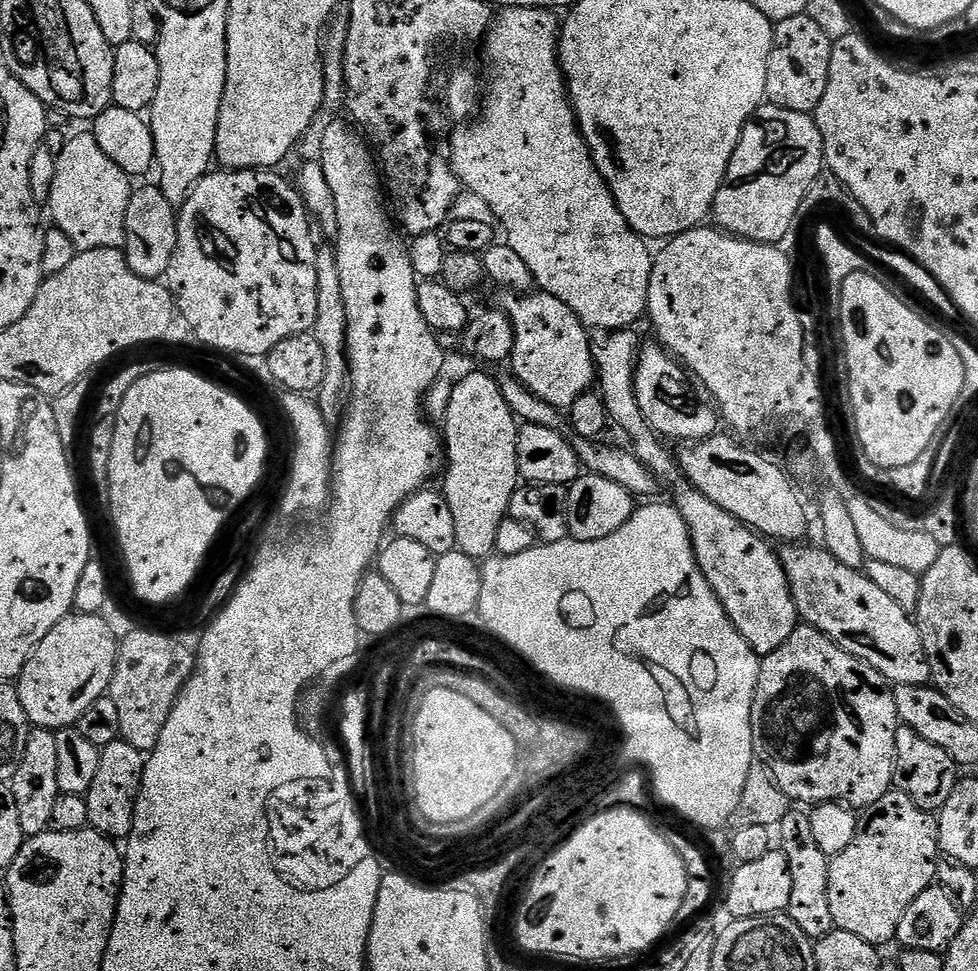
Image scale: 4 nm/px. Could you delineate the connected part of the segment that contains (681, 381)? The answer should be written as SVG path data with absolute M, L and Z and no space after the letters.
M645 343L640 349L635 376L636 400L646 422L659 437L684 440L680 442L695 442L717 435L719 428L716 427L722 424L717 409L711 403L699 404L692 400L693 381L684 365L667 348L651 343Z

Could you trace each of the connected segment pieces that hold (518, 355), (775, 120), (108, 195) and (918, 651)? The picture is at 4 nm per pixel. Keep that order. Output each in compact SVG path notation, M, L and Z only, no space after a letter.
M533 290L527 294L508 294L502 303L513 322L514 348L510 357L511 375L543 402L568 410L579 396L597 383L596 364L591 354L589 329L558 298L549 292Z
M765 102L742 130L742 138L724 175L724 185L712 203L711 219L715 227L730 236L739 236L741 240L753 240L759 244L779 245L780 239L791 230L792 223L798 220L806 194L816 185L825 168L824 143L815 119L807 112L782 110Z
M86 132L72 137L62 150L59 149L46 204L50 207L53 225L63 230L77 251L123 249L126 209L133 191L131 177L104 154L93 133Z
M788 542L778 552L799 619L826 634L830 642L854 654L854 658L881 672L889 684L927 685L932 671L909 609L907 612L893 593L874 586L861 569L842 566L824 547L816 545L815 548L808 543Z

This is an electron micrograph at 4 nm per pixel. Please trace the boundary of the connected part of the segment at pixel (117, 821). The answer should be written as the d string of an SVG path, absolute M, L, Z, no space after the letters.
M125 740L110 742L110 746L100 749L98 774L90 786L86 797L88 802L88 823L113 841L123 841L132 833L136 799L142 786L145 753L134 750Z

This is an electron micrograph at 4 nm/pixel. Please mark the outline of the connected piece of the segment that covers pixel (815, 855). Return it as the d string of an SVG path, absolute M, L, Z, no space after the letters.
M790 810L786 818L778 826L778 848L786 854L786 862L790 866L790 902L787 915L806 934L808 939L815 942L826 934L834 931L832 915L830 914L830 857L822 854L818 841L814 839L814 830L810 827L808 812Z

